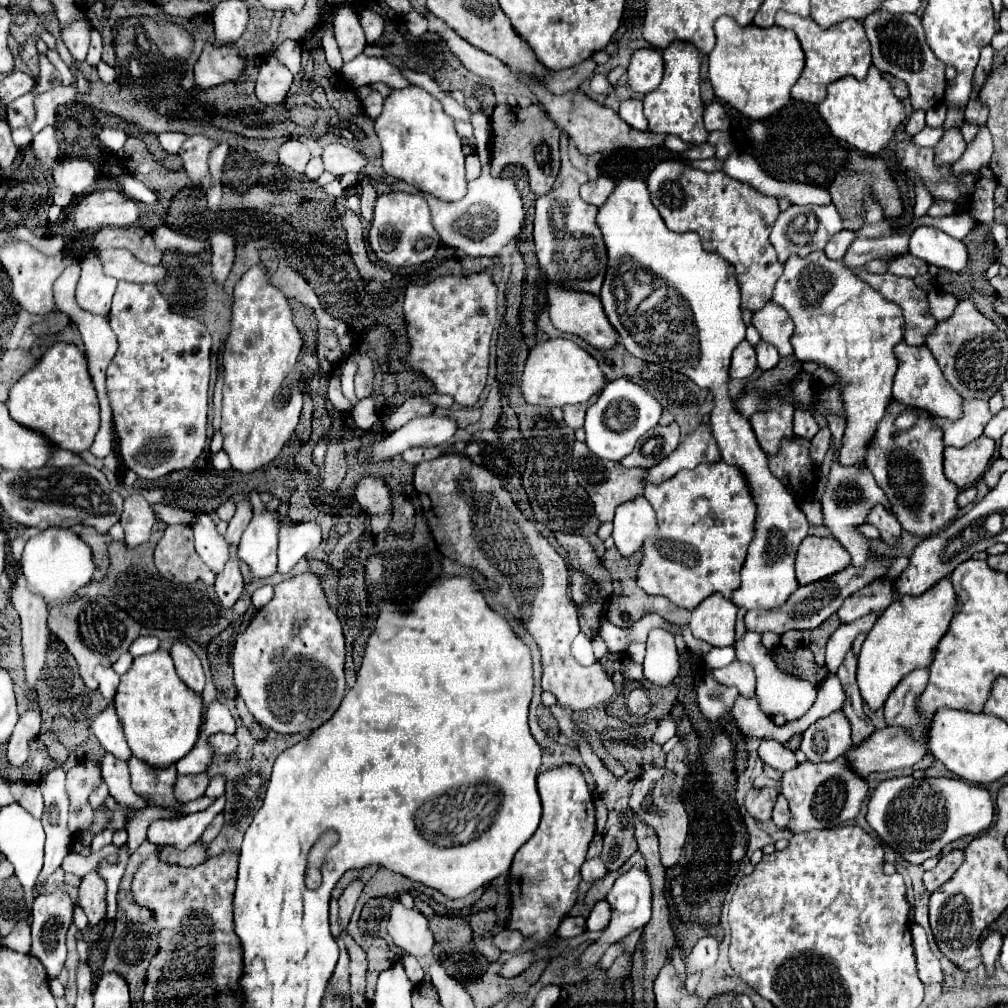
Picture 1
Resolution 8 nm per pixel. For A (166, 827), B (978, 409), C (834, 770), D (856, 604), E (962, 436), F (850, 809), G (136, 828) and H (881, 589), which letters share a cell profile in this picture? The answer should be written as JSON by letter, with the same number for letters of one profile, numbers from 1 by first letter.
{"A":1,"B":2,"C":3,"D":4,"E":2,"F":3,"G":5,"H":4}

